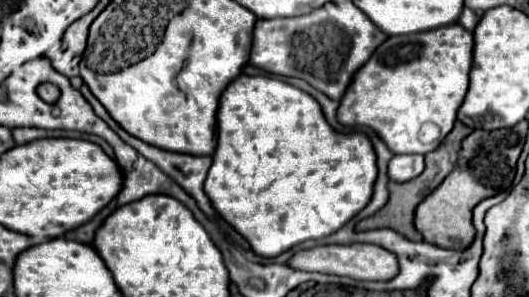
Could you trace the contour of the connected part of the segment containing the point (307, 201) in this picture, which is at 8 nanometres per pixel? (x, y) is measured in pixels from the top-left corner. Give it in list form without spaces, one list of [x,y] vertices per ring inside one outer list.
[[[240,75],[224,89],[218,109],[218,147],[204,191],[214,209],[250,241],[256,255],[276,257],[302,241],[336,233],[370,203],[376,177],[376,153],[370,139],[360,131],[334,131],[312,95],[264,75]]]

